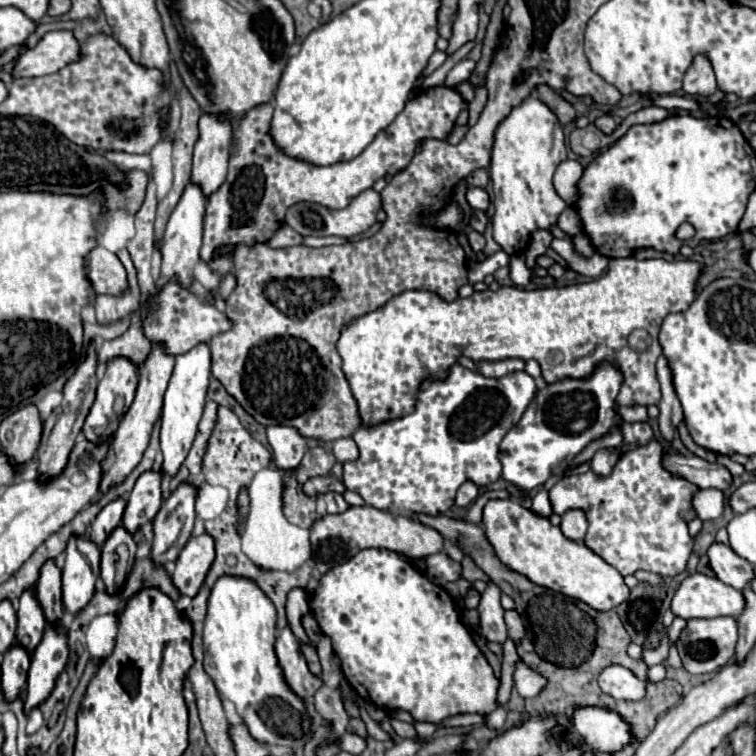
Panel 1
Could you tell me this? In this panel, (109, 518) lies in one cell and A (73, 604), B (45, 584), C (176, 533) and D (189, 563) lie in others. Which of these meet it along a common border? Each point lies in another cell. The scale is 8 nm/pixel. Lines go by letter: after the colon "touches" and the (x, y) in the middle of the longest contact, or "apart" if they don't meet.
A: touches (92, 539)
B: apart
C: apart
D: apart

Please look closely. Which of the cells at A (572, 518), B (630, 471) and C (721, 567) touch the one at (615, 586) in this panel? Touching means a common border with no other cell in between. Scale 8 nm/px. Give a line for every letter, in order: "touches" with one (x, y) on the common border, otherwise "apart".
A: touches (568, 537)
B: touches (603, 559)
C: apart

